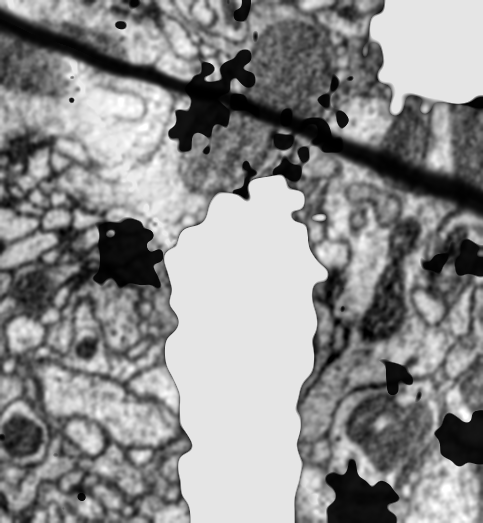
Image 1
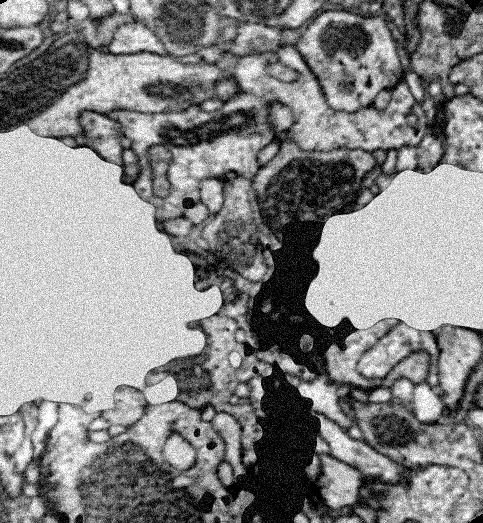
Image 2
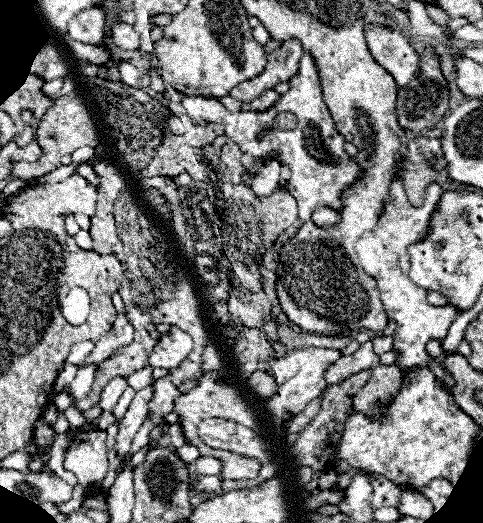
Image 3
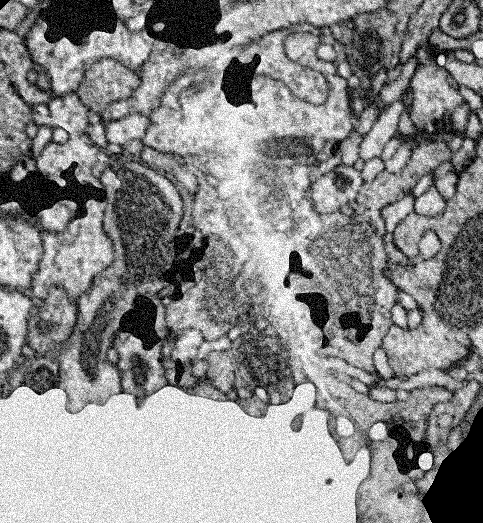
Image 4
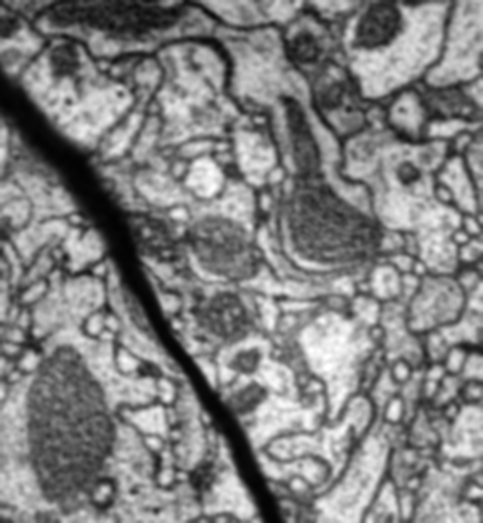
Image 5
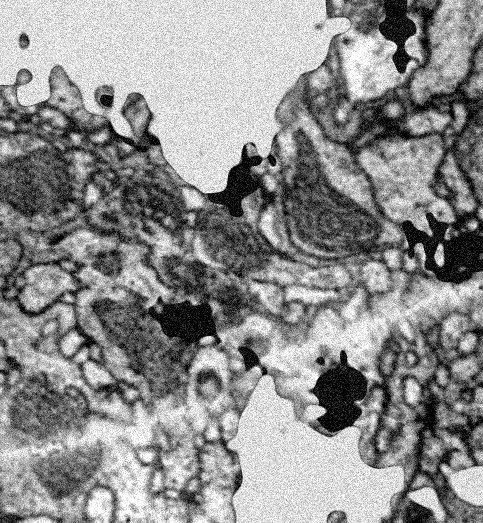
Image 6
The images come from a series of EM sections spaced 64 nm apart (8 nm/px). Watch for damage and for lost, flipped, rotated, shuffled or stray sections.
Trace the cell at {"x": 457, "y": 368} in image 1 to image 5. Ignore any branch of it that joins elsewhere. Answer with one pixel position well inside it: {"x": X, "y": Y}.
{"x": 335, "y": 89}

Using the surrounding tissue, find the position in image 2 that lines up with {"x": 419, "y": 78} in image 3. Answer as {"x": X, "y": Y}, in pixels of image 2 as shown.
{"x": 161, "y": 24}

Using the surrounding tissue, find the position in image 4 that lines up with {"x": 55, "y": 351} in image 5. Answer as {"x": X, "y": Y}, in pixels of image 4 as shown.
{"x": 456, "y": 323}

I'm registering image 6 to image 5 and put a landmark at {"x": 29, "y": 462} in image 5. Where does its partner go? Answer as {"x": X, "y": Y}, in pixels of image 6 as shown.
{"x": 29, "y": 469}

